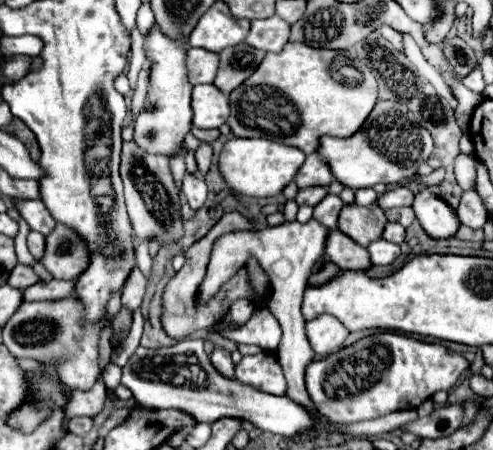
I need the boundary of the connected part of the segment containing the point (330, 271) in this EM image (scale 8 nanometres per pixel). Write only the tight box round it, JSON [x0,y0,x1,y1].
[310,262,342,286]

